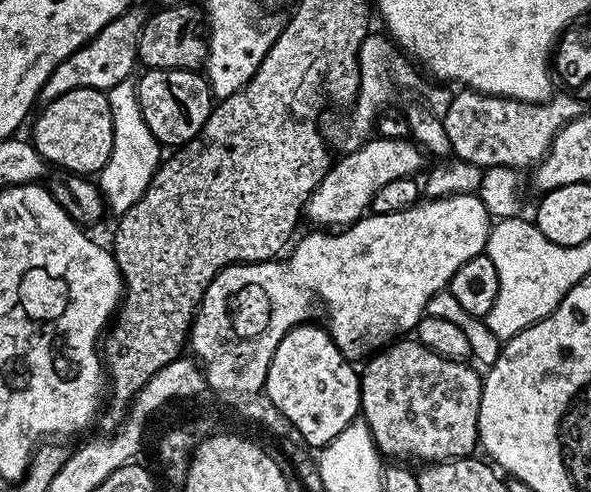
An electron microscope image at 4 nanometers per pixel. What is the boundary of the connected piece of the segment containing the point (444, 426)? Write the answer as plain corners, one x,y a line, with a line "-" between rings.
399,338
387,345
386,348
374,353
362,365
361,379
359,381
359,399
361,401
361,418
369,426
371,437
375,446
384,457
395,456
396,461
411,462
407,460
427,460
423,462
442,462
445,460
458,460
472,455
471,452
479,444
479,411
481,410
481,394
483,393
483,376
475,373
463,360
450,360
441,354
429,350
424,344
414,338

